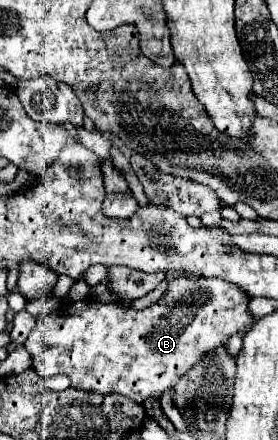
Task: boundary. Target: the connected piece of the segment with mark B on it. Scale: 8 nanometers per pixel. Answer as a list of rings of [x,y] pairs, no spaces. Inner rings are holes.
[[[174,276],[158,302],[146,310],[122,308],[118,304],[102,304],[98,300],[78,300],[72,306],[38,316],[34,330],[26,340],[26,350],[32,356],[34,368],[42,378],[52,378],[56,374],[66,374],[72,386],[78,390],[90,390],[98,394],[122,394],[138,404],[148,398],[158,398],[172,390],[176,382],[186,376],[190,366],[200,362],[208,352],[224,346],[234,334],[244,336],[254,324],[254,316],[248,312],[250,296],[236,284],[202,278],[202,276]]]

